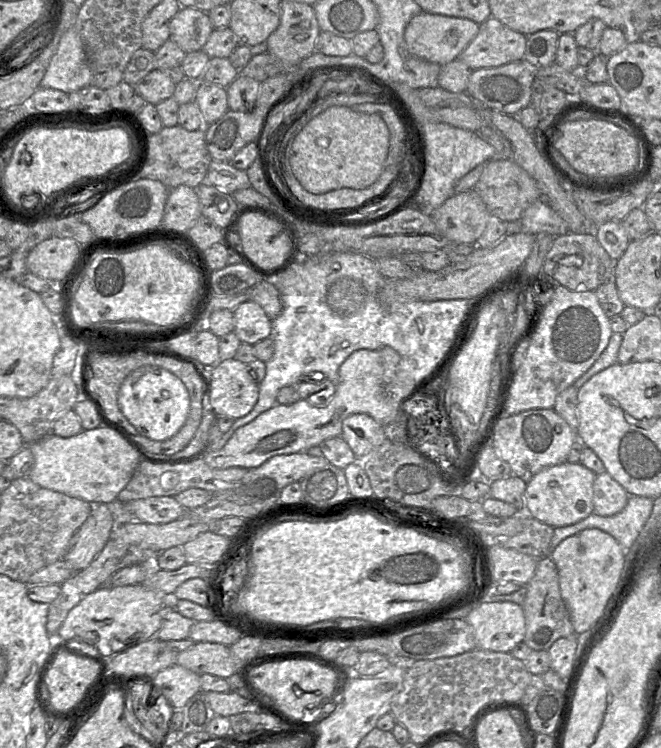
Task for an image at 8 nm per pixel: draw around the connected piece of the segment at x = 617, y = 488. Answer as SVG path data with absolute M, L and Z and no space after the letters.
M604 471L596 474L593 483L593 513L612 516L620 512L628 501L628 492Z

